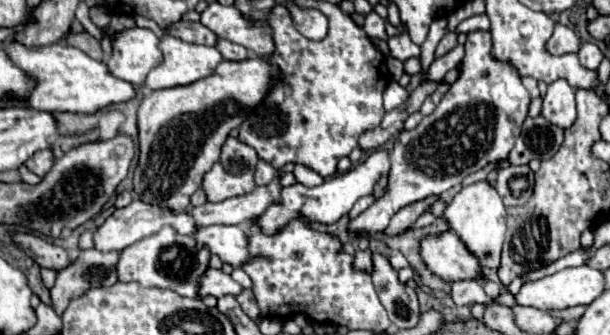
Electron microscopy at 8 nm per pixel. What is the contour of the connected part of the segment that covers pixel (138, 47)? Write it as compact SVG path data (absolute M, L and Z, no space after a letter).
M132 28L110 34L112 56L108 60L114 76L142 86L148 72L164 62L162 50L158 48L160 38L146 28Z

